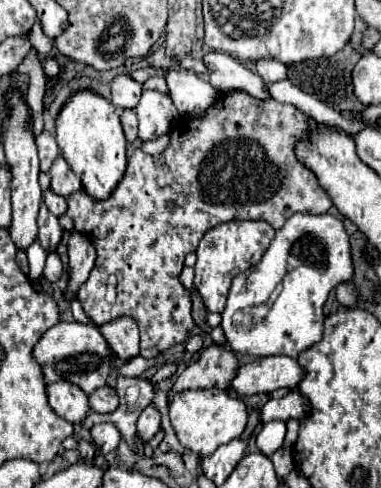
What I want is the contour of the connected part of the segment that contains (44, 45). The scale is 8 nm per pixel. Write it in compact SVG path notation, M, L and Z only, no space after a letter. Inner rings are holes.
M39 21L33 25L33 29L31 29L31 33L29 33L29 39L31 39L31 45L39 51L39 59L45 59L45 57L51 53L53 41L51 41L49 37L45 37L45 33L43 33L43 29L41 29L41 25L39 25Z

